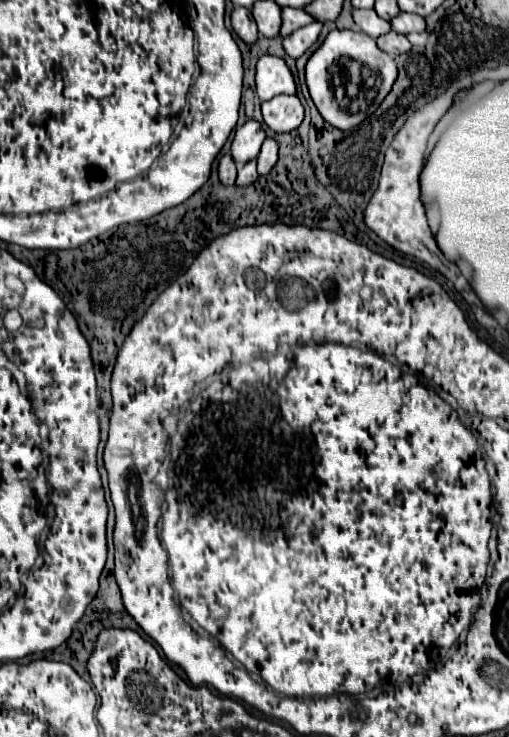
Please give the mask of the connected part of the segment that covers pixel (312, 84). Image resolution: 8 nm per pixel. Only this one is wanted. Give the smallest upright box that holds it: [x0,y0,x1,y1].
[306,30,396,130]

